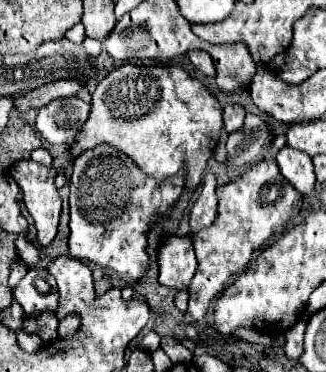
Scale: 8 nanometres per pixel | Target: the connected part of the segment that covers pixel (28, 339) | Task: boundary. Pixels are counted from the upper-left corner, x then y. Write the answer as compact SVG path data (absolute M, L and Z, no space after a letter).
M23 329L16 331L17 342L26 352L33 353L43 346L42 339L36 334L29 334Z

